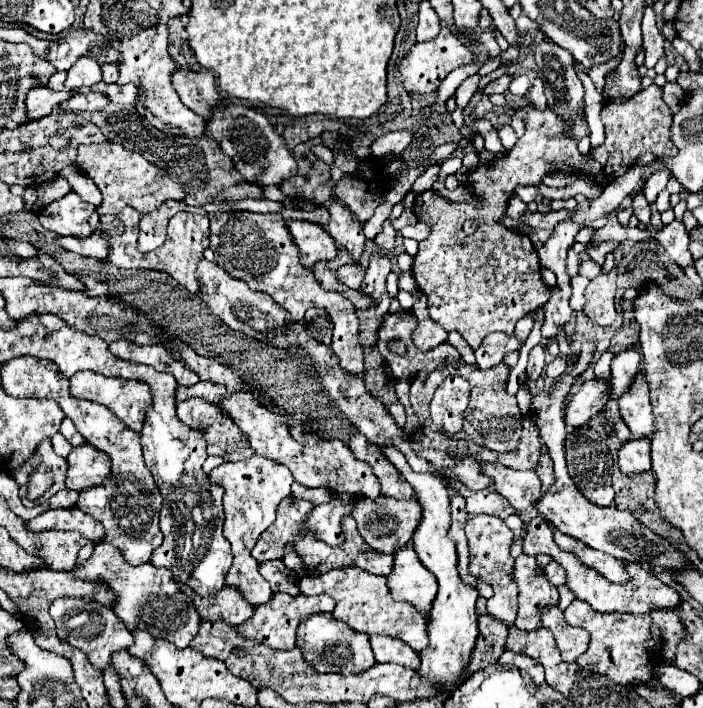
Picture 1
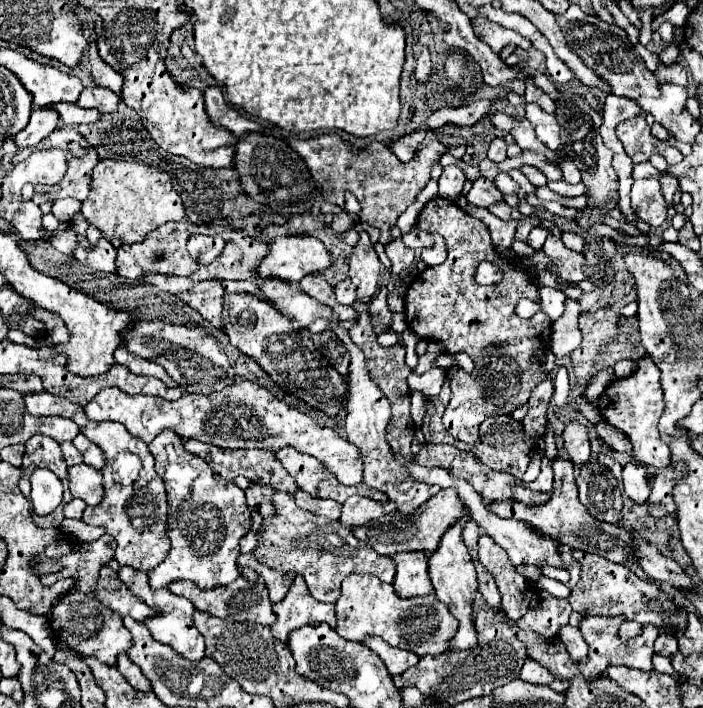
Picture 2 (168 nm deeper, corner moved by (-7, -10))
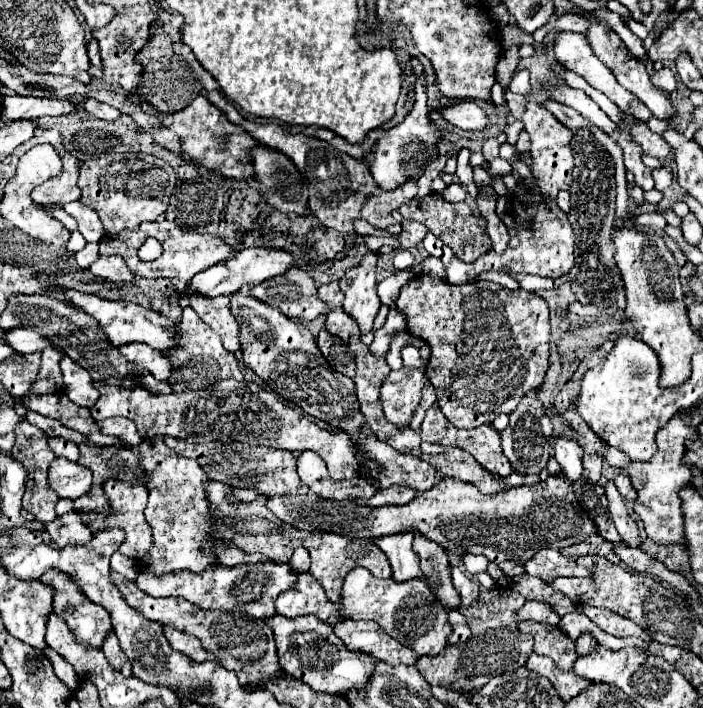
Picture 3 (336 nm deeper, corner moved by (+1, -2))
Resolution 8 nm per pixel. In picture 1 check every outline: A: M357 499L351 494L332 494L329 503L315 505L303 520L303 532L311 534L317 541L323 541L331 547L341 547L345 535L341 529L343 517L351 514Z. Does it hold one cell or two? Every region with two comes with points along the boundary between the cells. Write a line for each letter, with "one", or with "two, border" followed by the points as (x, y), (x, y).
A: one

